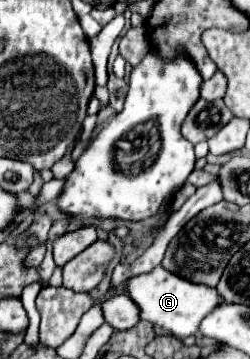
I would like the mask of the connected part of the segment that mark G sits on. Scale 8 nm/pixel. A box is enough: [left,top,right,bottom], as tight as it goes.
[127,267,223,339]

